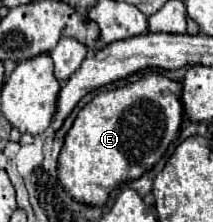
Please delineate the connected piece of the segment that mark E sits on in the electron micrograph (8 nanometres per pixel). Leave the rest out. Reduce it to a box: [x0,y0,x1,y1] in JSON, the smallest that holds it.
[59,72,183,206]

